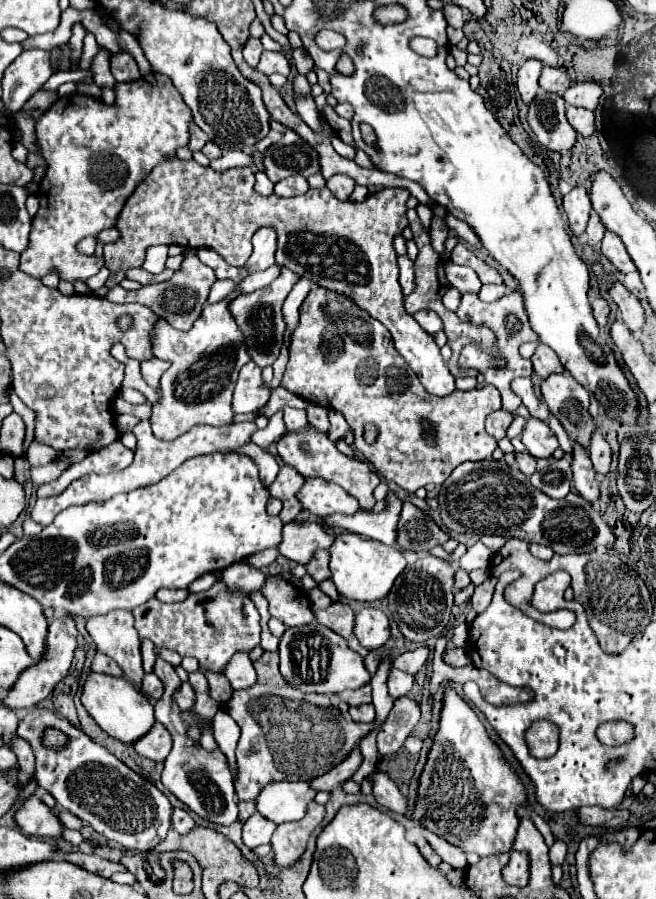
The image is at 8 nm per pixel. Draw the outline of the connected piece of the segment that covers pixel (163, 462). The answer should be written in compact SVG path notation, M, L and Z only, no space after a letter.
M141 421L135 429L133 435L137 437L137 447L135 447L135 461L119 471L119 473L109 473L109 475L83 475L79 479L75 479L61 495L57 497L49 497L49 499L37 499L35 507L31 509L31 519L39 525L49 525L55 515L71 505L85 505L91 501L107 501L119 493L127 493L139 487L147 487L153 485L157 481L161 481L163 477L167 477L169 473L173 473L183 461L197 457L197 455L207 455L207 453L215 453L215 451L233 451L237 447L243 447L247 443L251 443L253 433L257 431L255 421L247 421L247 423L229 423L225 427L211 427L211 425L197 425L191 431L187 431L185 435L177 437L175 441L161 441L153 435L151 431L151 423L149 421Z

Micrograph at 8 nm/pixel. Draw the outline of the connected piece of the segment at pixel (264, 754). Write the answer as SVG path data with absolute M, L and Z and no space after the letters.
M263 653L263 657L253 665L257 669L257 683L249 691L233 691L231 701L225 705L225 711L241 727L241 739L235 751L239 769L235 793L241 801L257 801L263 787L273 781L311 781L327 773L337 763L341 763L345 755L349 755L363 735L381 725L393 707L386 683L391 669L389 657L383 657L370 681L376 717L375 723L367 725L347 721L341 713L337 721L337 711L327 695L307 695L299 689L293 689L279 671L277 653Z

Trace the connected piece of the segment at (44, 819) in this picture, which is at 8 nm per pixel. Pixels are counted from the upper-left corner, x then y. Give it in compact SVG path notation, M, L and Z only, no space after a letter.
M35 795L27 797L15 811L15 821L19 829L29 837L61 837L63 825L51 807L43 805L43 801L39 801Z

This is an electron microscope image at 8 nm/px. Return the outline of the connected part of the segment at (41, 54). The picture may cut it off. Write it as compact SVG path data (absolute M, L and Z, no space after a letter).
M41 49L23 51L3 75L3 103L9 111L19 111L53 75L49 53Z

